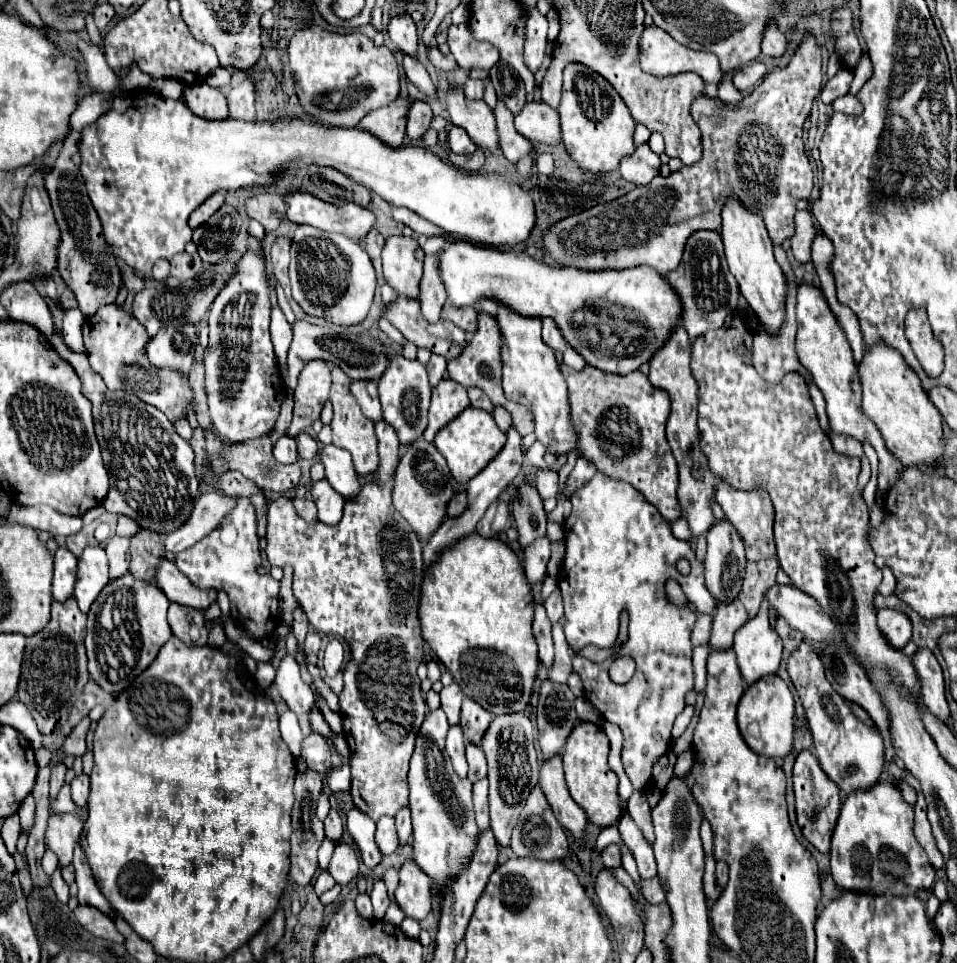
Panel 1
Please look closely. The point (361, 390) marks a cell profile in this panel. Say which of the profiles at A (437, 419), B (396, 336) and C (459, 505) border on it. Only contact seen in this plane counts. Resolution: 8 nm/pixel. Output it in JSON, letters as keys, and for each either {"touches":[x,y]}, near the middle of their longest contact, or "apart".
{"A":"apart","B":"apart","C":"apart"}

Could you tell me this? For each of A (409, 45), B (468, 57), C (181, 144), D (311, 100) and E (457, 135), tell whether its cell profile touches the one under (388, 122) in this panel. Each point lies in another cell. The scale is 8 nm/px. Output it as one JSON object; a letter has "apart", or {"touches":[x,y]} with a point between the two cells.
{"A":"apart","B":"apart","C":{"touches":[378,137]},"D":{"touches":[379,108]},"E":"apart"}

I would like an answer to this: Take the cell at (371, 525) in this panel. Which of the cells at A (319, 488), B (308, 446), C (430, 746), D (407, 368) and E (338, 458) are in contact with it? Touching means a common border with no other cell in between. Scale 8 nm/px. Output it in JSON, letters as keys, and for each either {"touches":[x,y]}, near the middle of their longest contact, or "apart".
{"A":{"touches":[337,522]},"B":"apart","C":{"touches":[411,756]},"D":{"touches":[395,431]},"E":{"touches":[356,497]}}

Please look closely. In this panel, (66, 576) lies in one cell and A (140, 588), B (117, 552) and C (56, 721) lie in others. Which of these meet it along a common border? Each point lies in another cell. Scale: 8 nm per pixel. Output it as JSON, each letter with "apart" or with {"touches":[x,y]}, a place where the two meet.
{"A":"apart","B":"apart","C":{"touches":[64,601]}}

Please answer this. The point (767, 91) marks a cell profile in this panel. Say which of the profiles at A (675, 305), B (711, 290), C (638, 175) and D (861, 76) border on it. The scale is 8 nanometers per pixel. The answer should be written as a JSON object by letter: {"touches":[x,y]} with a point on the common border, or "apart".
{"A":{"touches":[615,268]},"B":{"touches":[686,243]},"C":{"touches":[648,183]},"D":"apart"}

